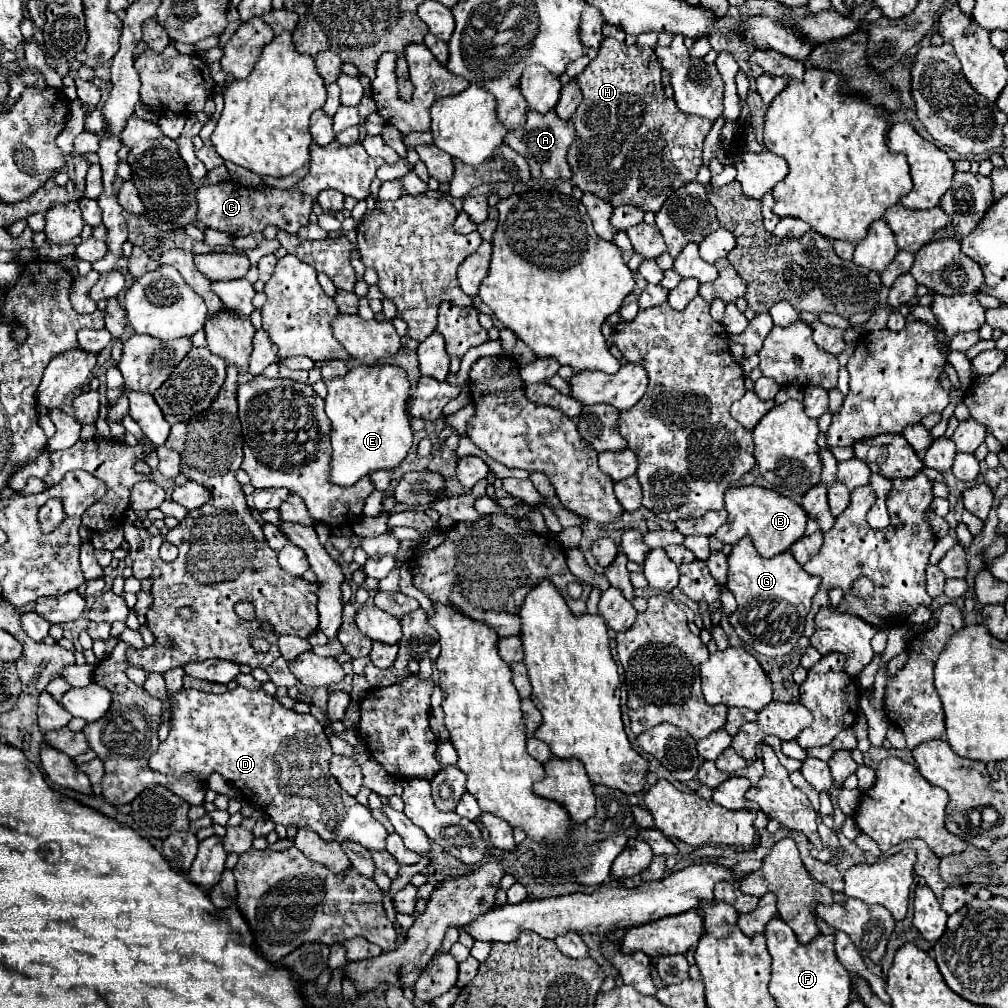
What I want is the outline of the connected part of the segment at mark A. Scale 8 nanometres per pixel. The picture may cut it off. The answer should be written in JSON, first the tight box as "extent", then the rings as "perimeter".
{"extent":[504,110,574,180],"perimeter":[[[534,110],[528,112],[528,120],[526,126],[518,128],[518,130],[510,130],[506,134],[504,144],[508,144],[512,150],[518,150],[518,154],[522,154],[530,166],[532,178],[536,180],[570,180],[570,166],[566,164],[566,152],[568,146],[574,140],[574,126],[572,122],[564,122],[558,120],[556,112],[550,110],[548,114],[538,114]]]}

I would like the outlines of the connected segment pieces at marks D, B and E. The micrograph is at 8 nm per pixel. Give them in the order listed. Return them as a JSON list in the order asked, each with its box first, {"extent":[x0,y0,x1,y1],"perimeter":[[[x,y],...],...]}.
[{"extent":[148,686,386,850],"perimeter":[[[238,686],[224,694],[206,694],[198,690],[182,690],[170,694],[170,734],[158,746],[156,754],[148,760],[148,766],[162,774],[184,776],[194,774],[204,786],[208,784],[210,774],[222,774],[230,784],[244,794],[244,798],[264,810],[274,824],[286,828],[294,826],[314,830],[324,842],[344,842],[352,840],[362,844],[368,850],[386,848],[386,828],[372,818],[370,810],[356,802],[348,792],[344,792],[328,772],[332,758],[332,748],[324,726],[312,714],[296,714],[286,710],[272,696],[266,696],[262,690],[246,690]]]},{"extent":[714,486,808,558],"perimeter":[[[760,486],[730,488],[726,492],[726,510],[728,510],[728,522],[716,530],[714,538],[722,544],[736,544],[738,540],[750,536],[754,548],[762,558],[772,558],[776,554],[786,552],[796,540],[804,536],[804,528],[808,520],[800,504],[780,496],[774,490],[766,490]]]},{"extent":[326,366,412,486],"perimeter":[[[360,366],[346,376],[326,380],[326,416],[330,418],[332,456],[328,480],[338,486],[352,486],[362,476],[376,470],[394,470],[412,448],[410,416],[406,402],[410,398],[410,382],[398,366]]]}]

